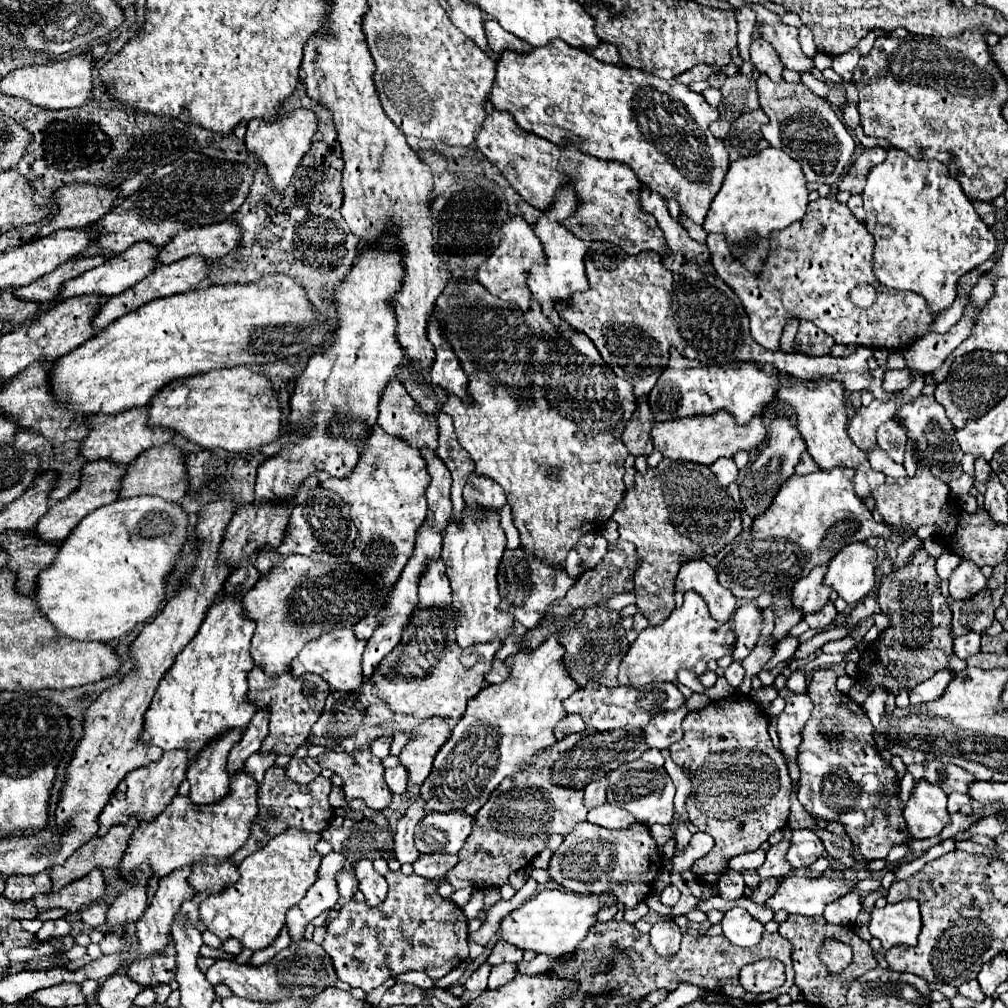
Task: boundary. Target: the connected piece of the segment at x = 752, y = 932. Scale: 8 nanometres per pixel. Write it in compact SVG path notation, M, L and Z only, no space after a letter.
M734 907L722 919L722 933L726 935L726 939L732 945L748 949L748 947L754 947L760 943L764 925L758 923L748 911Z

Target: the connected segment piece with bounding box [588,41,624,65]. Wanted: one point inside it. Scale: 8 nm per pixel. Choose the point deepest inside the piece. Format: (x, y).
(607, 53)

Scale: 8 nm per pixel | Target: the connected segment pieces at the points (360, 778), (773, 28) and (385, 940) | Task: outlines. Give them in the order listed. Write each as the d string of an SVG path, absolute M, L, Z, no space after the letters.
M370 747L362 749L360 753L336 753L329 749L326 751L331 752L320 754L318 761L324 769L330 769L342 777L342 789L344 789L348 801L354 797L362 797L366 801L366 805L372 809L384 809L390 803L392 793L388 793L388 785L384 785L384 765L378 757L372 755Z
M748 3L748 7L756 13L756 29L768 43L772 43L772 47L778 51L782 63L788 69L798 71L798 73L812 71L814 63L800 49L798 29L782 23L776 13L764 9L760 3Z
M388 871L386 881L388 881L386 901L382 901L376 909L370 909L366 903L360 903L356 899L348 901L340 909L340 915L328 925L326 939L322 943L322 947L332 957L338 979L346 981L350 987L360 987L366 993L382 985L388 977L406 971L424 971L430 979L436 981L450 973L468 957L468 919L464 911L458 905L454 905L454 901L444 899L438 893L438 885L446 881L444 877L428 881L426 877L420 877L416 873L404 875L402 871Z

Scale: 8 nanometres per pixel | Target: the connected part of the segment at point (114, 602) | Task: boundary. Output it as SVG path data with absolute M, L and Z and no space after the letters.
M136 497L136 499L118 499L106 507L100 507L96 511L92 511L88 517L84 517L84 521L80 521L80 525L76 525L76 529L72 529L72 533L60 543L58 553L56 553L56 561L52 565L48 565L44 571L40 571L32 599L36 601L38 609L44 613L44 617L52 623L52 627L56 627L56 631L72 641L100 641L100 643L112 643L114 639L130 633L138 623L150 621L160 603L164 601L164 579L166 575L174 569L176 565L176 553L182 549L182 543L188 537L188 515L184 513L184 509L176 503L166 503L158 497Z

